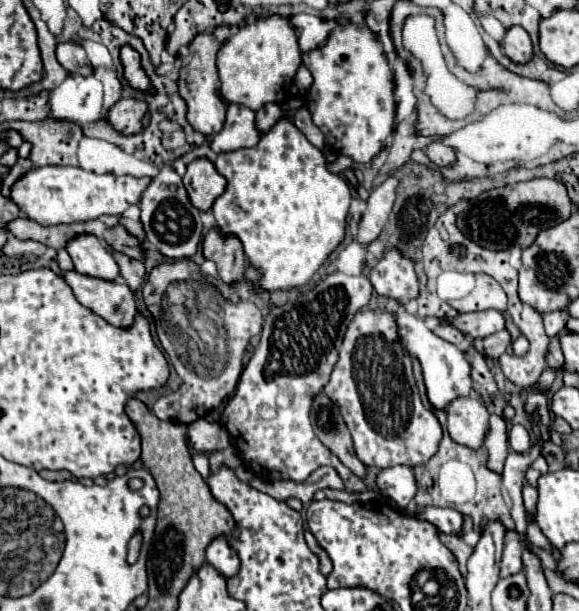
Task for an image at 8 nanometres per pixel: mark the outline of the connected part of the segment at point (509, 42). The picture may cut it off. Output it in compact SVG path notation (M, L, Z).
M510 28L510 32L506 32L504 36L502 48L504 54L516 64L526 64L532 60L532 40L524 28Z

